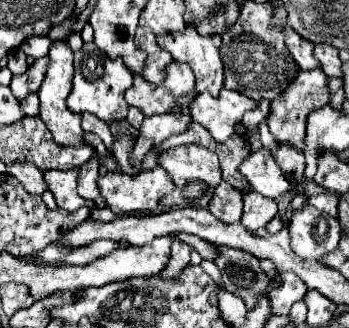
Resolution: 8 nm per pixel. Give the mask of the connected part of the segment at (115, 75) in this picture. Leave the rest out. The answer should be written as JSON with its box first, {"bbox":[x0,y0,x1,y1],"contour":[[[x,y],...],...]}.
{"bbox":[66,43,132,123],"contour":[[[84,43],[82,49],[74,53],[74,85],[66,99],[66,105],[74,113],[94,113],[106,123],[120,121],[128,113],[124,91],[132,87],[132,77],[132,71],[128,71],[128,67],[124,67],[120,59],[112,61],[94,43]]]}

